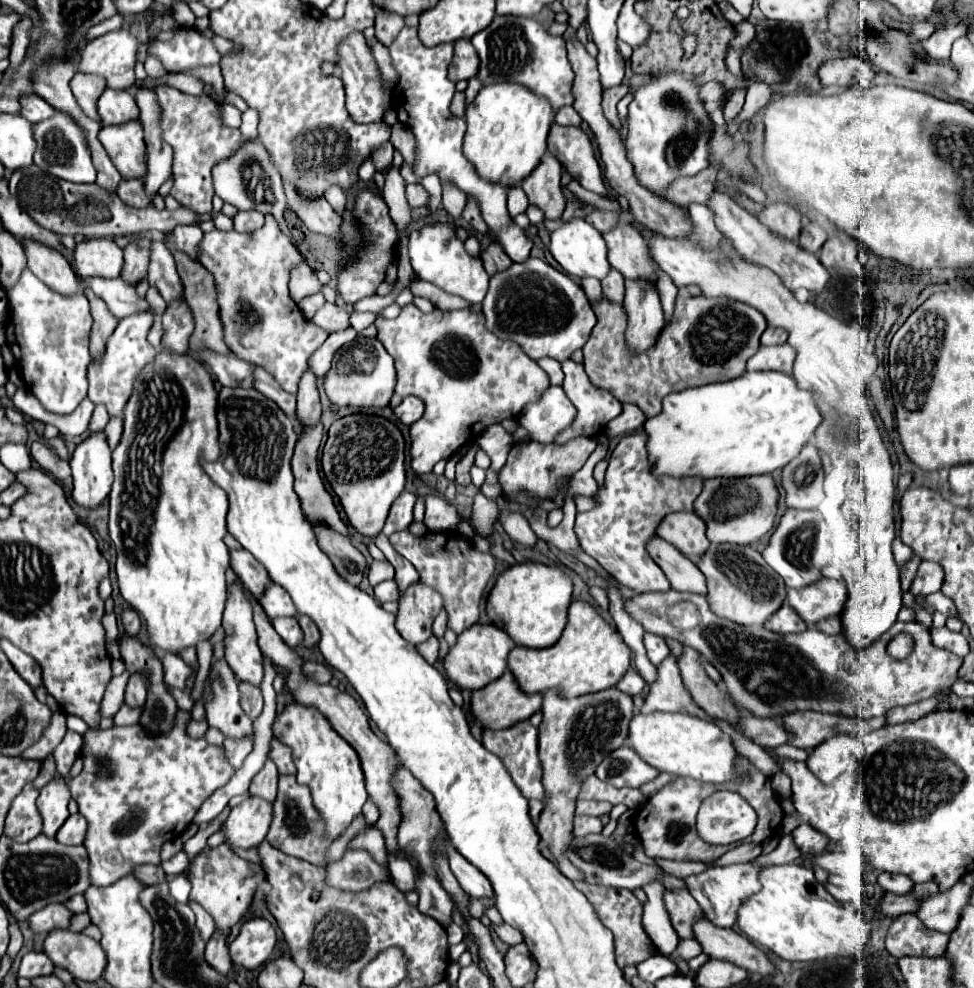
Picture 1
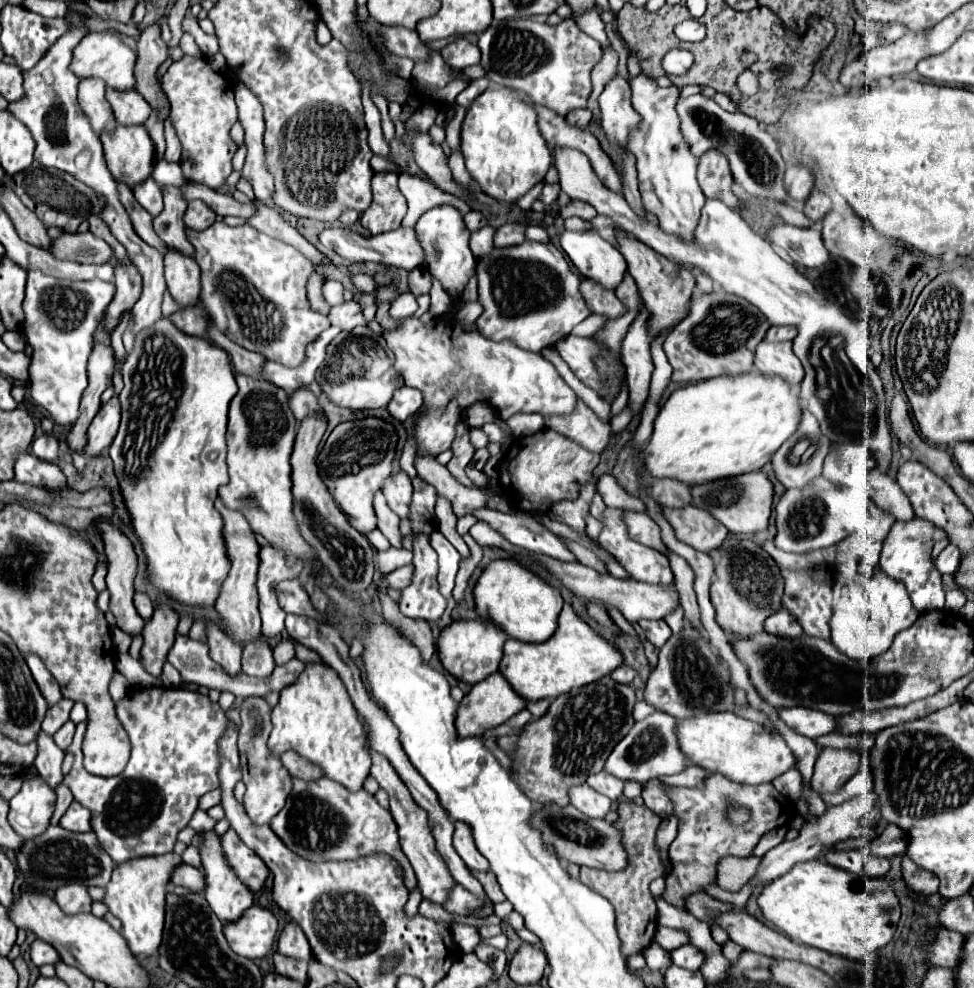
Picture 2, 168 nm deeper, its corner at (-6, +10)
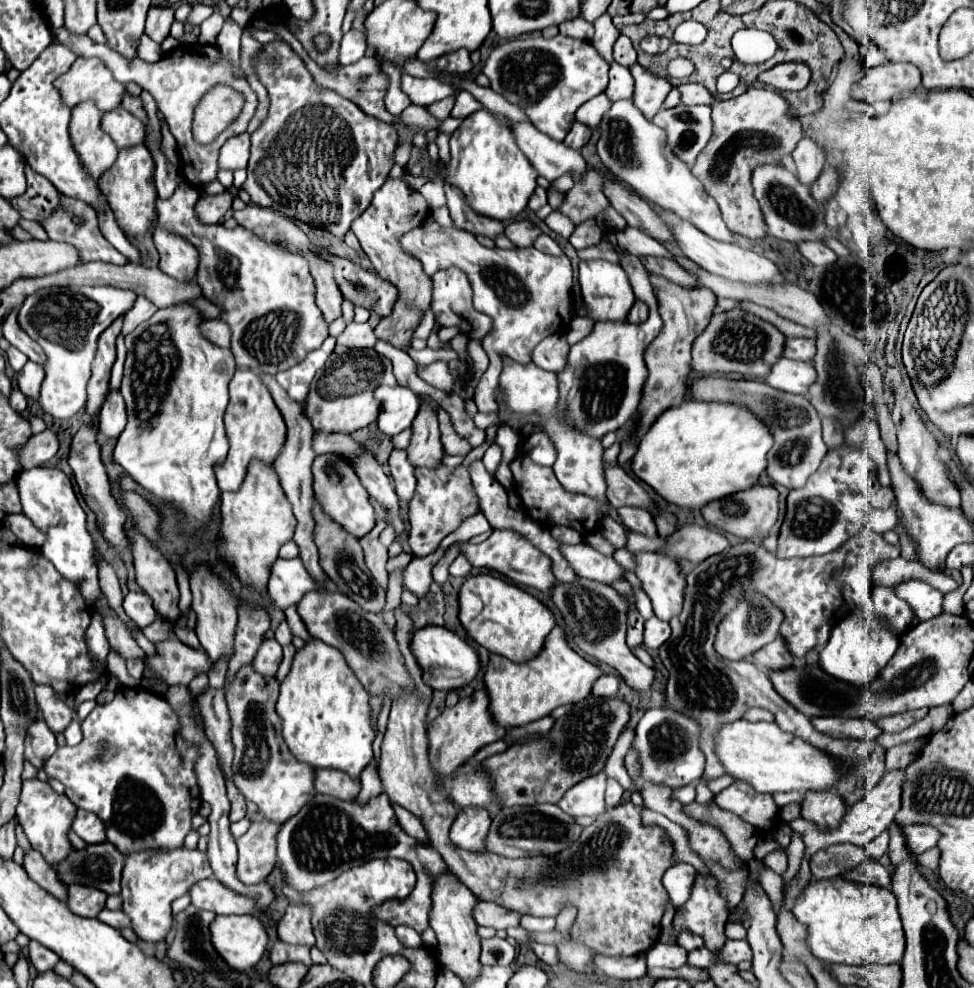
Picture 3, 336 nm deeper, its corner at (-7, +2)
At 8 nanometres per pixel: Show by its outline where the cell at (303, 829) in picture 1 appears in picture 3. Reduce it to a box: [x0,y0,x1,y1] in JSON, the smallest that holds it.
[277,792,447,934]

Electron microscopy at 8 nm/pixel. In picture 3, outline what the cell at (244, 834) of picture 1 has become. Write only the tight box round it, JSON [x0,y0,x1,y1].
[225,664,313,824]

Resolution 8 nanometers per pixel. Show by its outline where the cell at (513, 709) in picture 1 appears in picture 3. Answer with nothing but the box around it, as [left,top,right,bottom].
[427,690,507,774]

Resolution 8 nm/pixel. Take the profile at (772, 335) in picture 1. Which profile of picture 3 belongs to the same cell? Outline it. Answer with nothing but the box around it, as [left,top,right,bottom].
[783,338,815,362]

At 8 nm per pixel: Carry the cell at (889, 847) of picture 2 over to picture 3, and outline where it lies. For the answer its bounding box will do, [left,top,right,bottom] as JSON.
[903,826,941,856]

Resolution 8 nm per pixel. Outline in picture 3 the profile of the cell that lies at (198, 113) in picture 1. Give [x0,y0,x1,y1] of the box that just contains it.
[53,28,257,188]

